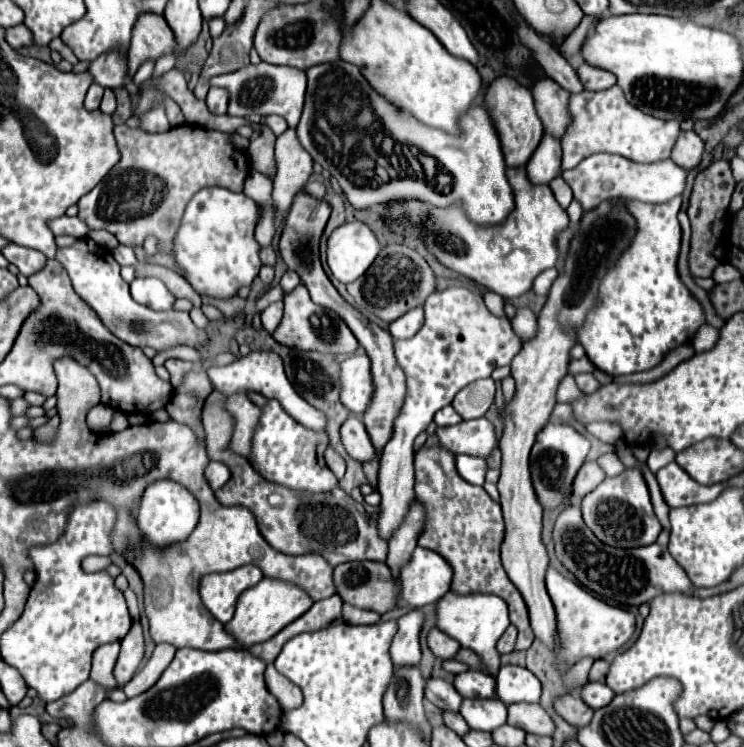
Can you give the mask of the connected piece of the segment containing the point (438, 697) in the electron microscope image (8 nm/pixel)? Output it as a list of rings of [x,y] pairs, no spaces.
[[[443,678],[425,680],[425,698],[435,706],[439,706],[441,710],[451,710],[451,712],[459,712],[463,700],[459,692],[453,688],[453,684],[445,682]]]

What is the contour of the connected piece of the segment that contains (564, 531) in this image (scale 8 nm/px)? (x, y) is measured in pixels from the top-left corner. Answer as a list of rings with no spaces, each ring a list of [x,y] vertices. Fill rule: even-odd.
[[[569,504],[559,514],[553,528],[555,554],[559,562],[589,590],[595,594],[615,600],[623,606],[641,606],[651,602],[663,592],[683,592],[693,594],[693,584],[683,572],[683,568],[673,560],[667,548],[661,546],[643,546],[635,550],[611,548],[597,540],[597,536],[583,524],[581,506]]]

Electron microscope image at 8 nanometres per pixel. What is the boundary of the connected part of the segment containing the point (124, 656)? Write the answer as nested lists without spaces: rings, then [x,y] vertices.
[[[133,622],[127,636],[121,640],[121,654],[117,658],[113,676],[119,686],[127,684],[143,660],[143,630],[141,622]]]

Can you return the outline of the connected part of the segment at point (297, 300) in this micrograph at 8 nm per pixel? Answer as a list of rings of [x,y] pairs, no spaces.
[[[299,284],[293,292],[289,292],[283,302],[285,302],[285,314],[283,314],[281,324],[273,332],[275,340],[279,340],[279,344],[285,344],[285,346],[297,348],[297,350],[315,350],[315,352],[323,352],[323,354],[335,354],[335,356],[357,352],[359,342],[355,342],[355,336],[347,328],[343,318],[323,306],[313,304],[313,300],[309,298],[309,292],[303,284]]]

